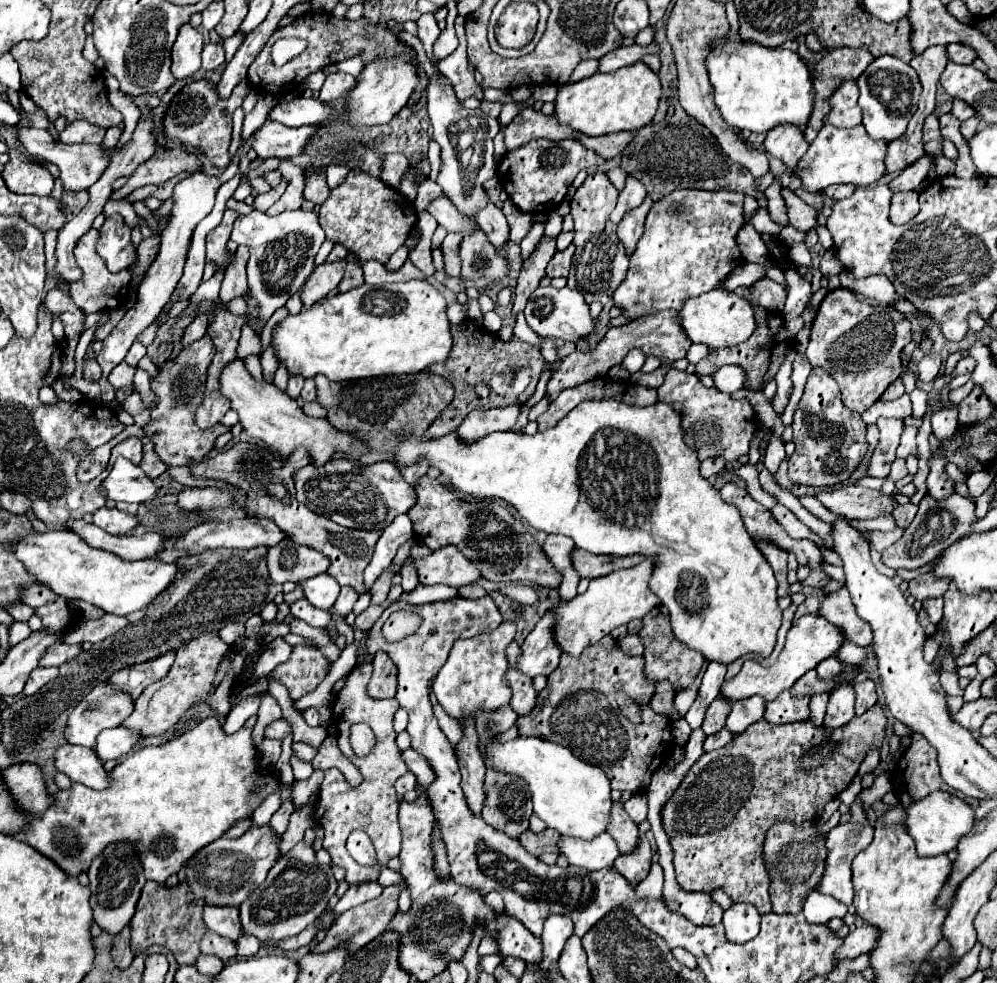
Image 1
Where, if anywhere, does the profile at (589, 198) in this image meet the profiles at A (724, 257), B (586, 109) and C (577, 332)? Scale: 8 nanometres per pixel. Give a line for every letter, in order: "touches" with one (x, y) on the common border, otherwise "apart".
A: touches (623, 280)
B: apart
C: touches (580, 292)

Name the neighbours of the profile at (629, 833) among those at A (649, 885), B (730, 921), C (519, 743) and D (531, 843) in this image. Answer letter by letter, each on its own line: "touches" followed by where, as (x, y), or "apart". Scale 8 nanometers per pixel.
A: apart
B: apart
C: touches (609, 816)
D: apart

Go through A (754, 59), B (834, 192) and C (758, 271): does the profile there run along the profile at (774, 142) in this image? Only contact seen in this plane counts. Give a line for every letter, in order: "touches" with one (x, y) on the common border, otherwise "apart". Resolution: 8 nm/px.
A: touches (784, 124)
B: apart
C: apart

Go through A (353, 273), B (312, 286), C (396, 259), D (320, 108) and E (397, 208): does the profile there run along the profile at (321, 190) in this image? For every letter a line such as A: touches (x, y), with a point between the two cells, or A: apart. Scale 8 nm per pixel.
A: apart
B: apart
C: apart
D: apart
E: touches (327, 197)

